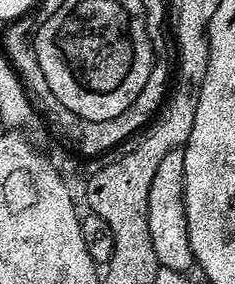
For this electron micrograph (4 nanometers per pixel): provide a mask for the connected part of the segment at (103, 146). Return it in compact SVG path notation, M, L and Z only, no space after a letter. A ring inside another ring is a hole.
M161 59L154 60L153 66L151 67L151 75L147 79L143 91L139 91L135 103L131 103L131 107L127 107L127 111L123 111L123 115L119 115L115 119L107 119L106 121L88 121L79 115L75 115L75 111L67 111L67 107L63 107L63 103L59 103L59 99L55 99L55 91L51 91L51 87L45 89L45 85L29 85L28 95L43 125L45 121L46 127L49 128L63 144L70 145L70 147L78 153L78 158L84 159L86 157L97 157L101 153L116 150L118 148L116 145L119 144L120 141L127 140L132 133L138 132L137 134L140 134L142 130L154 120L158 110L162 108L170 85L170 62L168 65L167 62L161 61Z

